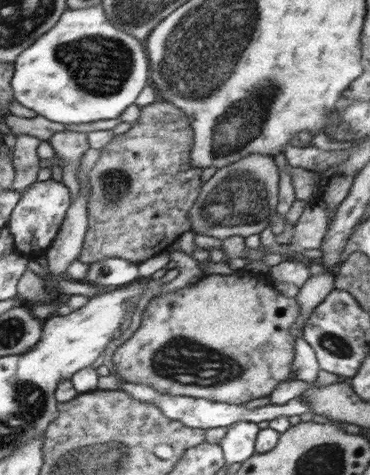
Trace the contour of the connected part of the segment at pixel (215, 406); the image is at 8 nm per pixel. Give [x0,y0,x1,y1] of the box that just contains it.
[121,381,309,428]

